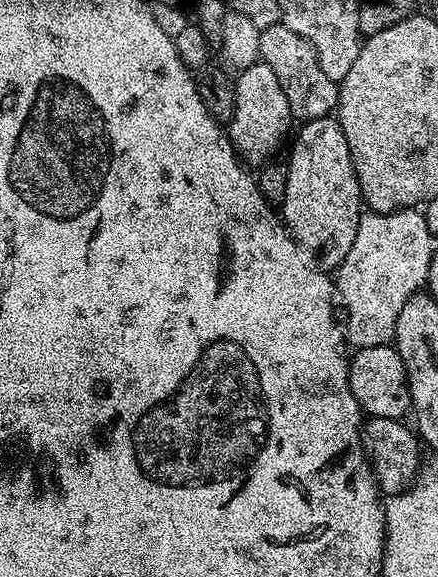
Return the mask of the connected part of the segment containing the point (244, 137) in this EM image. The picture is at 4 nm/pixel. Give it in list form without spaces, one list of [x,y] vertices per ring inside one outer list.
[[[259,61],[241,68],[234,79],[234,92],[236,113],[232,113],[228,124],[230,142],[234,144],[234,150],[243,163],[258,169],[271,162],[282,146],[287,146],[296,120],[276,73],[272,73],[267,63]]]

